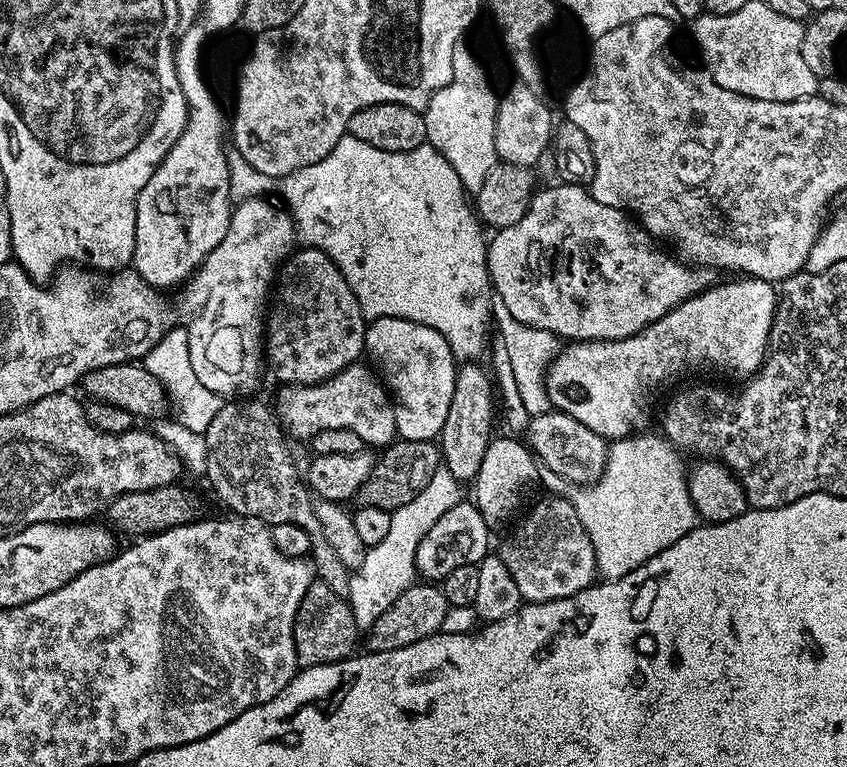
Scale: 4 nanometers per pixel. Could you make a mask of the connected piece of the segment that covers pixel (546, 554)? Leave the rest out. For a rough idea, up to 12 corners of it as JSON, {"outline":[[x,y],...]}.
{"outline":[[548,494],[498,548],[529,604],[597,583],[578,510]]}

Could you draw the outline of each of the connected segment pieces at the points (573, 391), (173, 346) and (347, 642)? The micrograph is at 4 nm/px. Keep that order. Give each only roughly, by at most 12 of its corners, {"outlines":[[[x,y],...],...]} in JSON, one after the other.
{"outlines":[[[730,279],[633,336],[565,343],[551,407],[611,442],[687,372],[755,376],[778,292]],[[171,328],[142,363],[175,419],[204,433],[222,405],[192,365],[187,329]],[[313,582],[292,637],[301,669],[353,655],[352,607]]]}

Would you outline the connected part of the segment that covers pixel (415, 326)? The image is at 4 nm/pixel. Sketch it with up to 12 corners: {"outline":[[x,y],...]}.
{"outline":[[378,318],[367,359],[397,437],[435,441],[458,367],[438,330]]}

